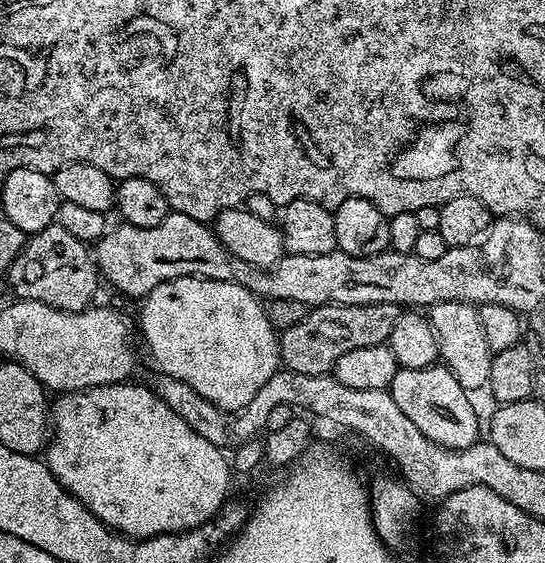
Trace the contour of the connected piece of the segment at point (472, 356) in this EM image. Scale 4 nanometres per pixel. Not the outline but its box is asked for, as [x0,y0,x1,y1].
[426,300,493,394]

